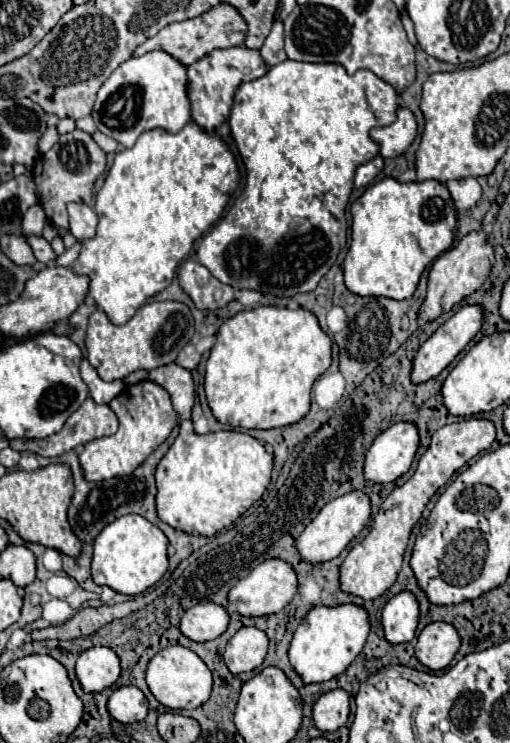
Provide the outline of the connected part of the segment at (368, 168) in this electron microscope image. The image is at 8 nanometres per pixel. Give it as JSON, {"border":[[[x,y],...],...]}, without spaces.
{"border":[[[378,155],[372,161],[368,161],[366,165],[360,165],[360,167],[356,169],[354,185],[356,185],[356,187],[366,187],[366,185],[370,185],[370,183],[374,181],[374,177],[376,177],[376,175],[380,173],[378,165],[381,165],[382,163],[383,158],[380,155]]]}

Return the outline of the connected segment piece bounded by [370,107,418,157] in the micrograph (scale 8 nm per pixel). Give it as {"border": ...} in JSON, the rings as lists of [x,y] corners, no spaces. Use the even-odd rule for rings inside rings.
{"border":[[[402,107],[398,111],[398,119],[392,125],[374,129],[370,135],[380,145],[382,157],[398,157],[416,139],[416,133],[418,133],[418,123],[414,113],[408,107]]]}

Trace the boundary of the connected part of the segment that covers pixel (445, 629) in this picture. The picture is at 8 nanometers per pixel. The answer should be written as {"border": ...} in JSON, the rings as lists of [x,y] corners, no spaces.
{"border":[[[434,621],[420,631],[416,643],[416,657],[428,669],[442,671],[450,665],[458,649],[460,649],[458,631],[450,623]]]}

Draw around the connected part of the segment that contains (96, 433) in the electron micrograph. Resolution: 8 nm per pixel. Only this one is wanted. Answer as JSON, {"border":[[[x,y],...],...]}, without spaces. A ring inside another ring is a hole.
{"border":[[[88,397],[80,405],[80,409],[74,411],[68,417],[68,421],[64,423],[64,427],[58,433],[54,433],[50,437],[44,437],[44,439],[14,439],[10,443],[10,447],[16,449],[16,451],[30,451],[30,453],[36,453],[36,455],[42,455],[42,457],[58,457],[58,455],[62,455],[66,451],[76,449],[78,445],[84,445],[84,443],[92,441],[92,439],[114,435],[116,429],[118,429],[118,419],[116,419],[114,411],[108,405],[98,405],[98,403],[94,403],[92,397]]]}

